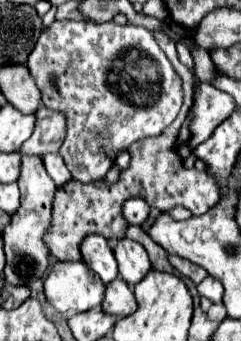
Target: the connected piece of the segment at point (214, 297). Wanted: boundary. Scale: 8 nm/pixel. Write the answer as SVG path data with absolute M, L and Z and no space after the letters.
M210 275L198 285L198 293L202 295L202 297L208 297L210 301L214 301L214 303L222 303L222 293L224 291L224 287L222 287L222 283L218 281L218 279L212 279Z

